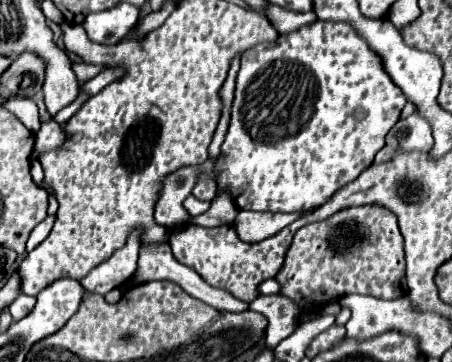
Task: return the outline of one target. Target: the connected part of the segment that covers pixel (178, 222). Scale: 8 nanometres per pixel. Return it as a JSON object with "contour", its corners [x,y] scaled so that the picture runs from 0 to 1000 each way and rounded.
{"contour":[[[460,442],[442,459],[416,459],[416,464],[398,464],[385,481],[376,481],[363,497],[363,519],[354,536],[354,552],[345,564],[341,580],[341,613],[358,622],[372,635],[389,635],[403,630],[420,613],[420,591],[407,586],[403,558],[412,541],[420,541],[425,514],[434,508],[434,486],[442,475],[460,475],[469,481],[469,494],[478,500],[478,442]]]}

